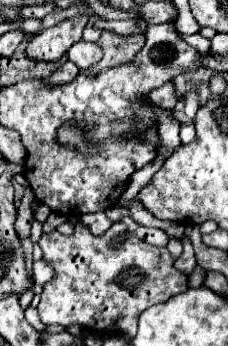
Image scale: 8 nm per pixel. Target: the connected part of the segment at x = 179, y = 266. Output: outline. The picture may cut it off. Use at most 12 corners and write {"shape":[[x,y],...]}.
{"shape":[[183,238],[183,254],[174,267],[190,275],[196,267],[193,246]]}

